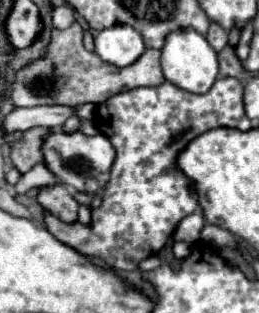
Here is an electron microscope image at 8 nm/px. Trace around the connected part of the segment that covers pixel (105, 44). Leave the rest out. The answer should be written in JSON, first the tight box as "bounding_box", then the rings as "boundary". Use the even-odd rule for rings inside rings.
{"bounding_box":[95,25,145,67],"boundary":[[[113,25],[95,35],[95,53],[101,61],[115,67],[127,67],[135,63],[145,51],[143,37],[129,25]]]}

